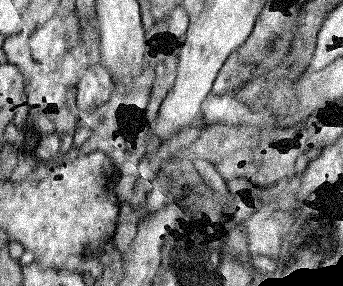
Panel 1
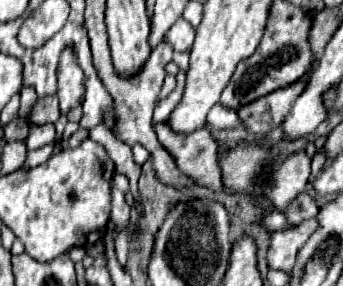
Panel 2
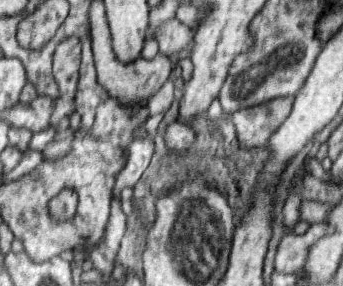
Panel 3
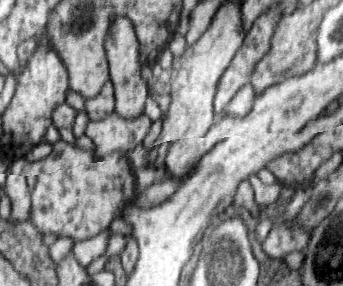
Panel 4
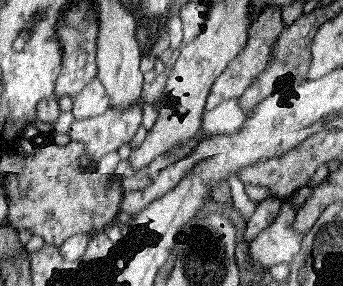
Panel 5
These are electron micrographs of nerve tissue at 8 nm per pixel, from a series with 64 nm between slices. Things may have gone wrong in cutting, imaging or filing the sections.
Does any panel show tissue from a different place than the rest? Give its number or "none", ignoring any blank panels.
none

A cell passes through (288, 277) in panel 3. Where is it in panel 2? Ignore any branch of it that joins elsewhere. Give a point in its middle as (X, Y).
(278, 279)

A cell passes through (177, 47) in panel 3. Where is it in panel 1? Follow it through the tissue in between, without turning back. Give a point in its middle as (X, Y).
(179, 21)

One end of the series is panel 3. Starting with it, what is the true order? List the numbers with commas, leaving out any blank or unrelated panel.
3, 2, 1, 5, 4

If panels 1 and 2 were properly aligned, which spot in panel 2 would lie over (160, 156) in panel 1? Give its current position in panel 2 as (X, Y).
(168, 168)

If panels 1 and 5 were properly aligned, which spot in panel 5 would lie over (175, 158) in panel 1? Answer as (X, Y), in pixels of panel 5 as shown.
(196, 168)

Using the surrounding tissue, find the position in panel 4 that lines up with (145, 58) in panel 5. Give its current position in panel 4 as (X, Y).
(151, 56)

